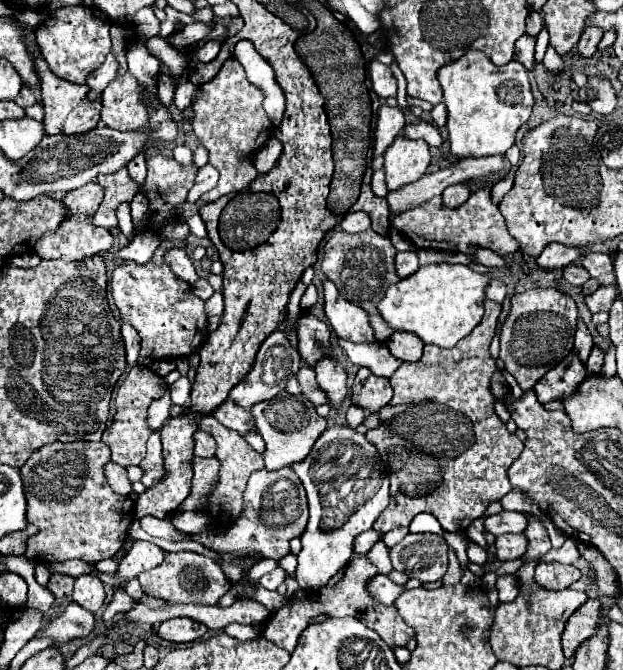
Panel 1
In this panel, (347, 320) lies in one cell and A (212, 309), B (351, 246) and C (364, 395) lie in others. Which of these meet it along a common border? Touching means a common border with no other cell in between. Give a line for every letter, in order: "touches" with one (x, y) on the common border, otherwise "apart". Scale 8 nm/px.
A: apart
B: touches (355, 305)
C: apart

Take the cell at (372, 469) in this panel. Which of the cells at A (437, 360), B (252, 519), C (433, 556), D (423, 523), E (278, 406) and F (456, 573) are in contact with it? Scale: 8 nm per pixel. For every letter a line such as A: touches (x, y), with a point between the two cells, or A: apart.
A: touches (385, 471)
B: touches (306, 497)
C: apart
D: apart
E: touches (311, 447)
F: apart

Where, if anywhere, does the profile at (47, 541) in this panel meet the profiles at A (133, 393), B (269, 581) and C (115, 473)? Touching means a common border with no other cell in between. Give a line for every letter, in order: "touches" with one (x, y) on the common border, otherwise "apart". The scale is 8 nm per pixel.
A: touches (108, 448)
B: apart
C: touches (109, 483)

